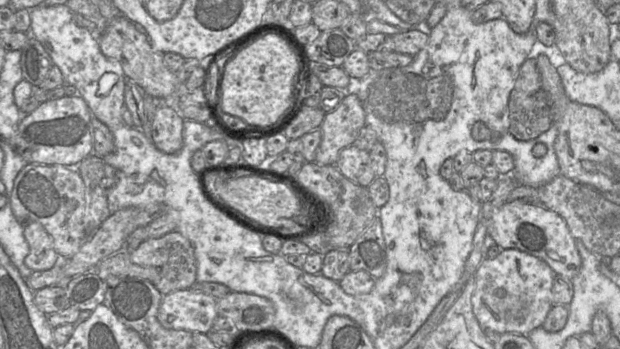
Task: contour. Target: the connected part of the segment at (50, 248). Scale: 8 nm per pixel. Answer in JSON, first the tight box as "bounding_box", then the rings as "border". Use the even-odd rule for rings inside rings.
{"bounding_box":[24,222,60,271],"border":[[[37,222],[24,227],[24,237],[30,251],[24,263],[32,271],[49,270],[54,265],[60,265],[59,254],[55,251],[53,240],[44,227]]]}

